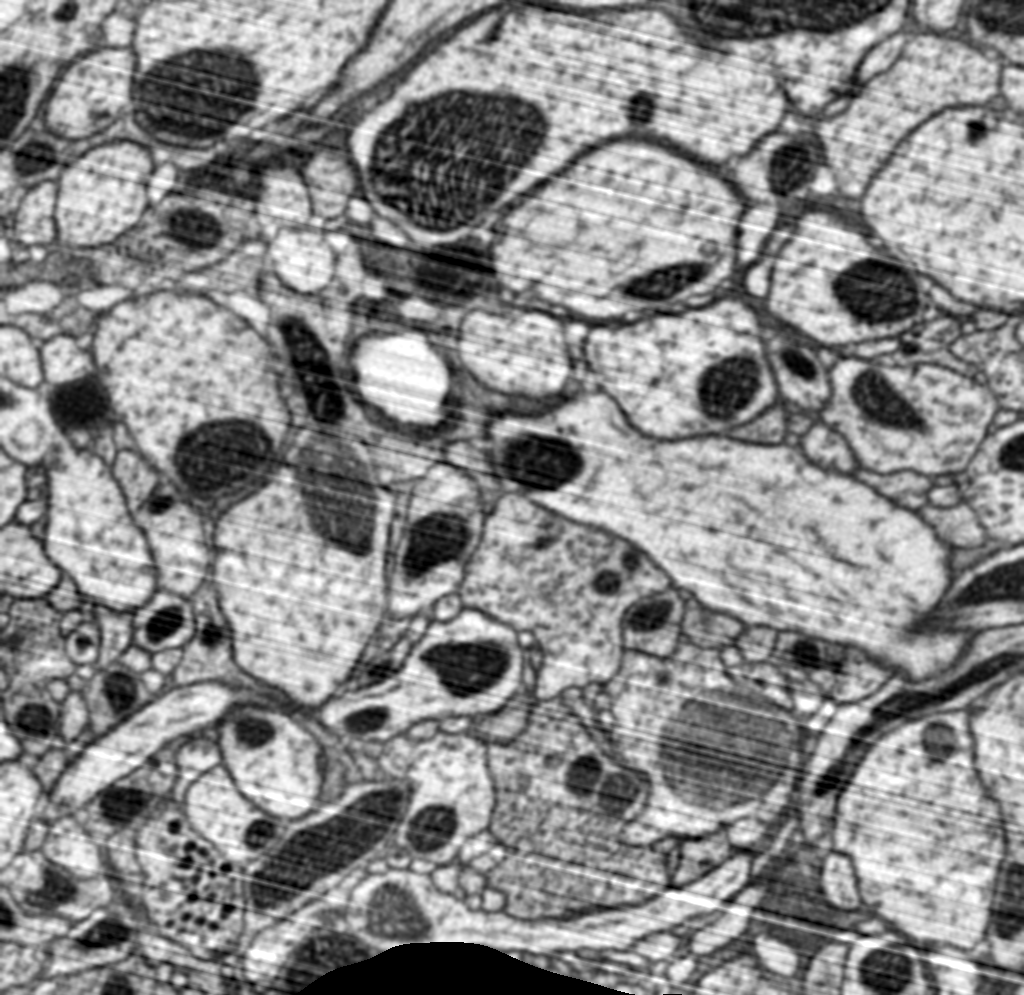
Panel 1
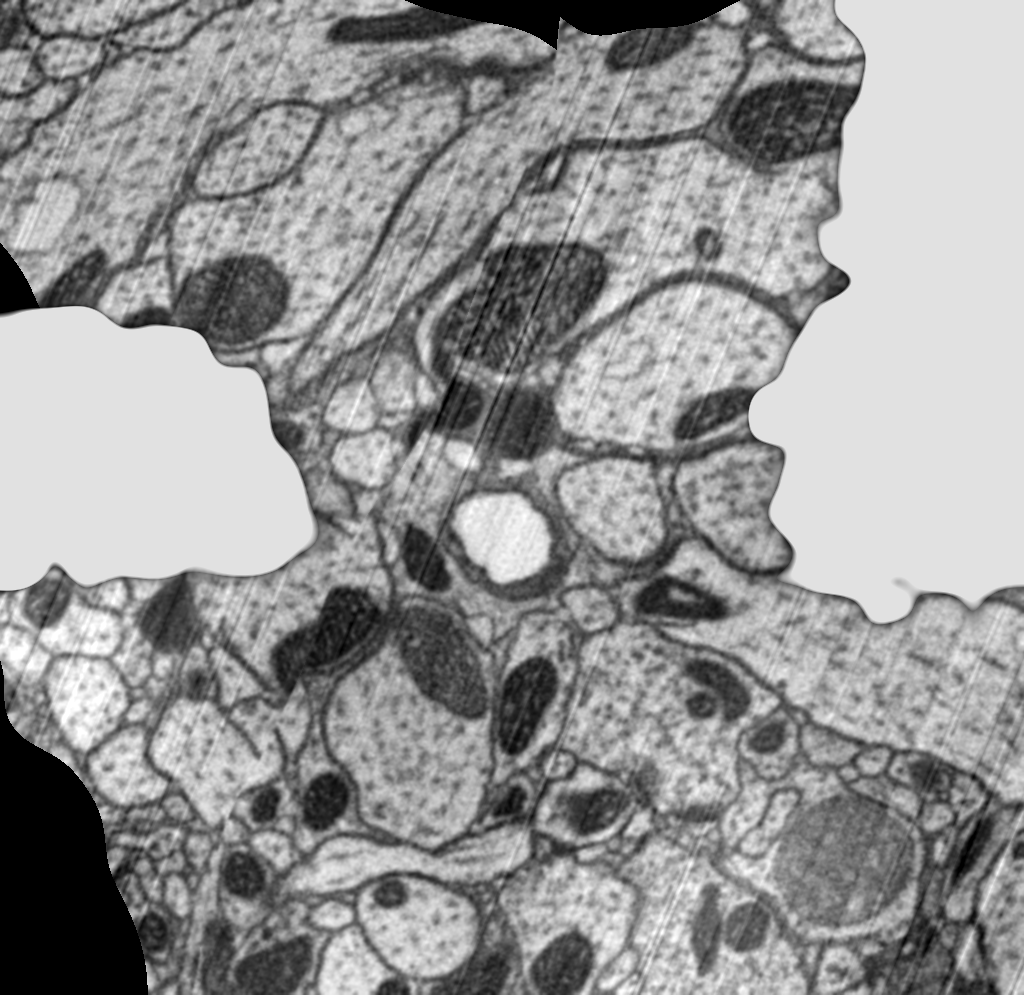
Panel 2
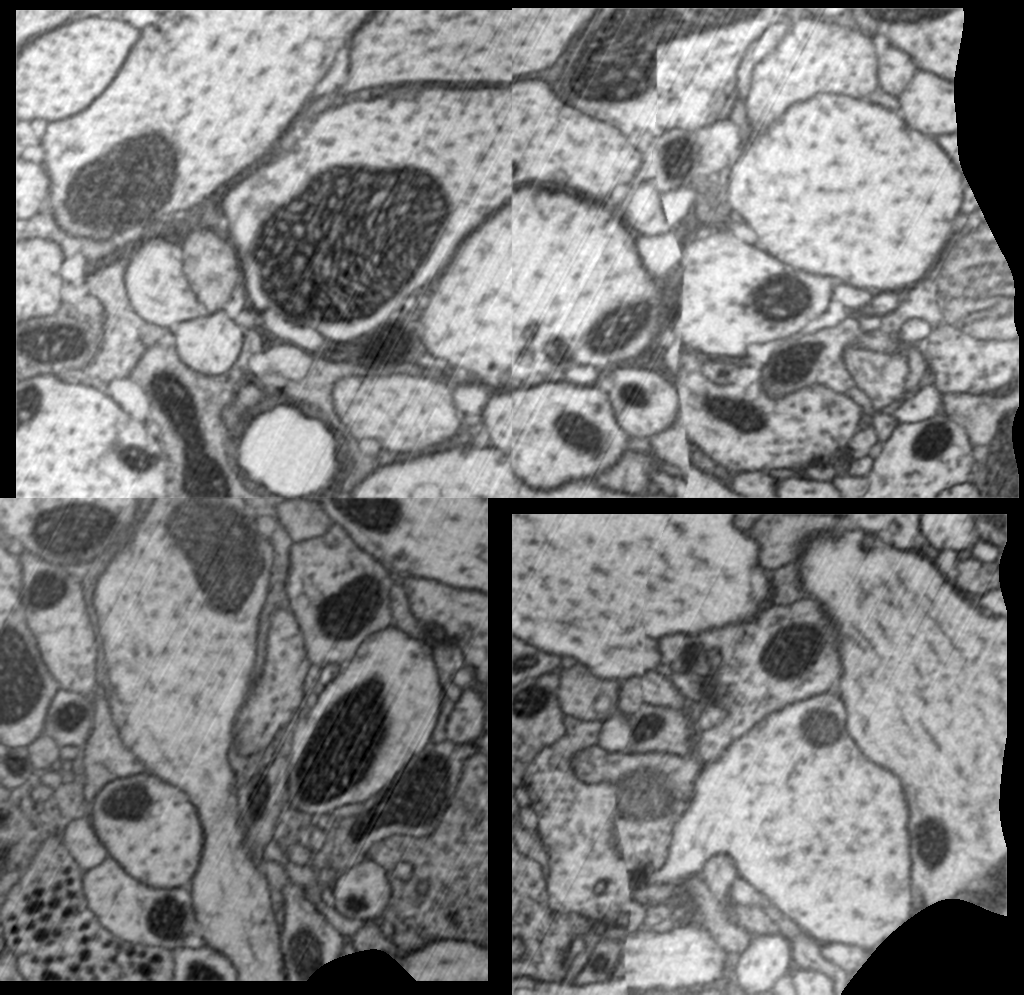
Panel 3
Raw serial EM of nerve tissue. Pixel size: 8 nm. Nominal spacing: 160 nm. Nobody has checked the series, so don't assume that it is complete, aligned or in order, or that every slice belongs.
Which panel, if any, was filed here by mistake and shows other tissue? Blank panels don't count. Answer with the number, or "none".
none

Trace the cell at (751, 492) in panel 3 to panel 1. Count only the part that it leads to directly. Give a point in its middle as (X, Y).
(908, 489)

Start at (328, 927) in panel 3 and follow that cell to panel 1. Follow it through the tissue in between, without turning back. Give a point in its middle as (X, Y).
(399, 913)

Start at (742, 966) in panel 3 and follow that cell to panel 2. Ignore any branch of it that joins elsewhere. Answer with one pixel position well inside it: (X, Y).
(967, 956)

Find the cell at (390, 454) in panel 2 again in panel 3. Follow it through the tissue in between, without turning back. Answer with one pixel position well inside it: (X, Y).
(211, 343)

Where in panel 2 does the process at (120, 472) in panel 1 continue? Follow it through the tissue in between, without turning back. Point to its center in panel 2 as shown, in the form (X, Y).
(237, 684)

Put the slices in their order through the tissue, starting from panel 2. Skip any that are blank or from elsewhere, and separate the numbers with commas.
2, 1, 3

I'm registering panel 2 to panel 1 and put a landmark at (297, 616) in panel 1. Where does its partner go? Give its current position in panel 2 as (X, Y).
(401, 771)

